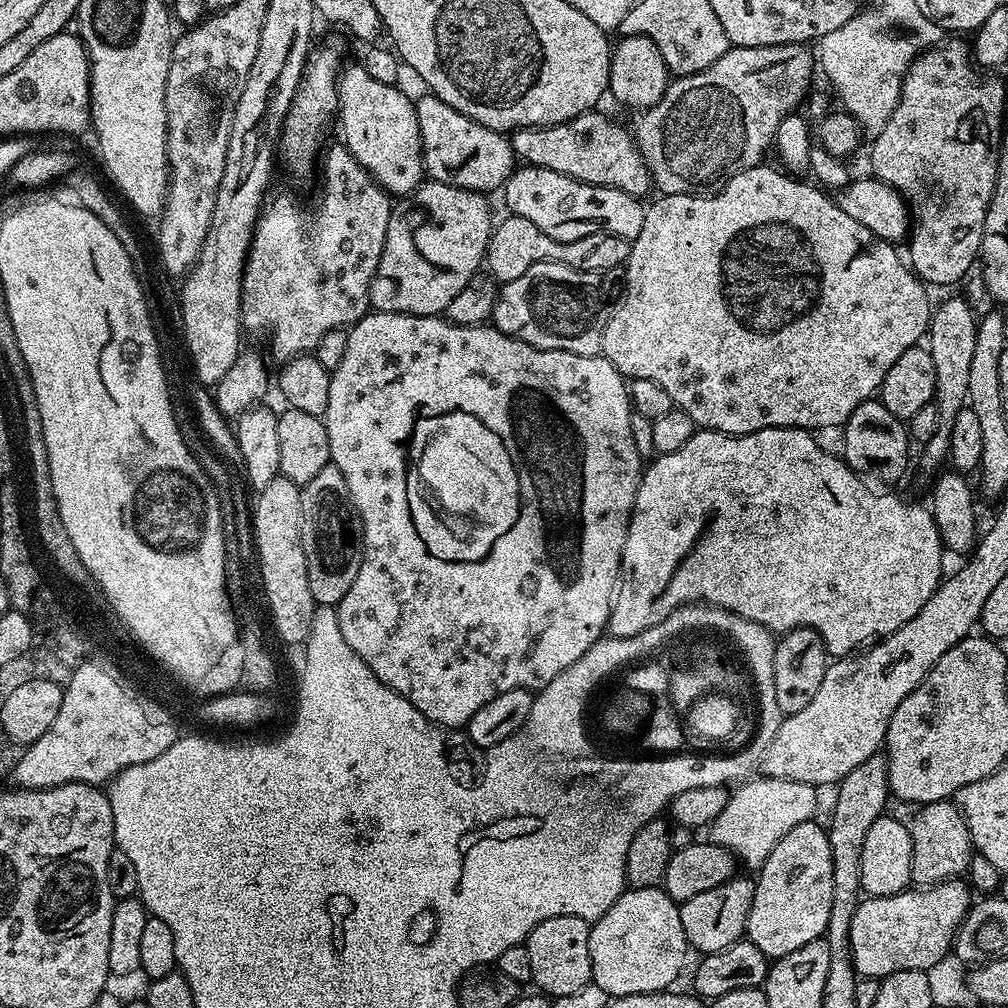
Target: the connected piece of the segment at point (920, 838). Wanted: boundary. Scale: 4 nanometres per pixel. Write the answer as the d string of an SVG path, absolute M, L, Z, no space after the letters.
M951 799L925 804L913 820L912 830L912 884L931 886L943 880L955 880L963 877L972 861L974 849L970 830L964 821L964 815Z

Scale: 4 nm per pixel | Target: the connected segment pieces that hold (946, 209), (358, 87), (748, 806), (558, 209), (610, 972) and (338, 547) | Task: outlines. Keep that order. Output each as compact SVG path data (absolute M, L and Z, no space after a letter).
M960 38L950 40L913 60L903 75L900 101L894 114L890 114L890 122L871 141L871 175L898 190L908 205L910 239L906 256L912 271L928 286L956 284L972 267L977 267L982 230L996 189L1002 143L1000 127L1004 124L1004 84L996 77L999 75L981 74L969 45Z
M361 71L360 80L339 81L340 106L338 109L338 124L344 131L342 144L348 148L354 159L364 167L377 184L388 194L396 198L403 198L416 191L425 179L424 159L420 153L420 141L414 135L414 104L404 92L399 92L396 84L378 82L370 78L370 74Z
M759 779L748 780L737 792L733 791L728 797L722 814L714 821L714 829L716 828L715 843L728 849L737 861L744 863L745 860L752 867L752 870L759 870L763 866L766 858L770 858L770 850L774 850L774 846L778 846L778 842L782 842L782 838L786 834L790 834L790 830L794 830L794 826L811 820L817 815L815 813L817 789L813 785L799 784L789 780Z
M520 166L512 173L512 177L505 182L502 195L508 203L507 211L514 216L526 218L529 222L534 222L542 234L550 234L558 242L574 242L578 238L586 238L586 234L618 234L627 240L636 240L638 230L642 230L644 221L645 205L639 199L630 194L626 194L617 188L607 188L606 186L594 186L581 180L570 178L566 174L558 174L554 170L545 168L533 168L531 166Z
M660 886L625 889L610 910L591 925L588 937L592 981L601 986L610 998L667 991L681 972L690 950L682 927L679 903Z
M329 462L325 468L318 470L318 474L314 474L314 478L310 478L310 482L303 484L300 497L302 498L302 546L306 554L306 578L310 578L310 594L315 598L317 605L331 604L335 606L342 598L346 598L346 590L350 590L350 586L354 586L354 578L358 578L358 566L362 566L362 558L364 557L364 528L360 525L360 516L356 513L356 507L350 498L346 478L342 478L338 466L334 463Z

